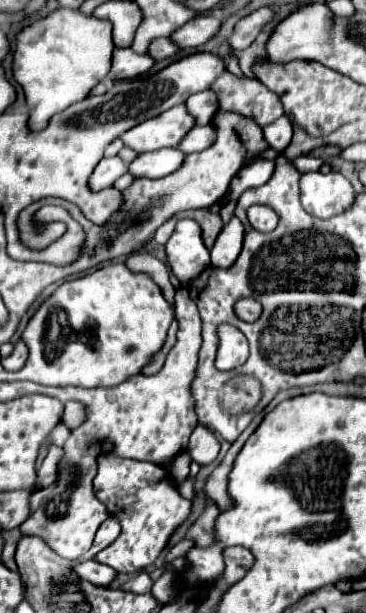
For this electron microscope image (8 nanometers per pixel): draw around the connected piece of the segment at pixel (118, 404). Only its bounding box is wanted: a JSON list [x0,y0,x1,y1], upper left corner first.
[19,287,201,559]

